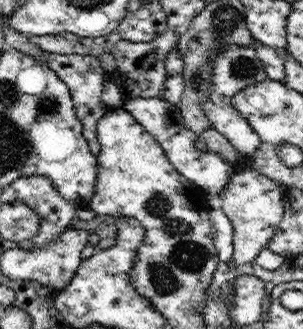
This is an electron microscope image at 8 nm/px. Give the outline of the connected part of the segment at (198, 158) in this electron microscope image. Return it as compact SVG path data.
M160 96L142 98L134 97L123 103L124 109L128 110L136 118L144 129L156 138L156 141L166 152L169 162L182 174L186 180L190 180L207 193L217 193L226 187L234 173L230 162L226 162L222 156L212 153L210 150L200 151L196 148L196 132L190 130L184 123L182 112L176 104L172 104Z

